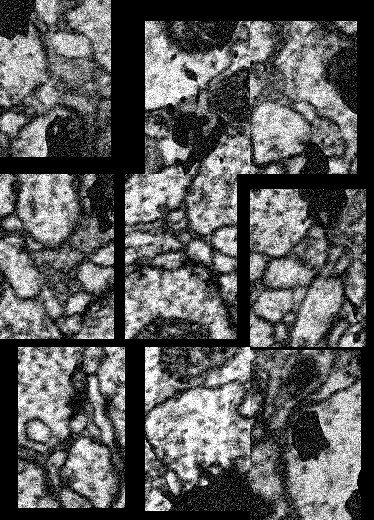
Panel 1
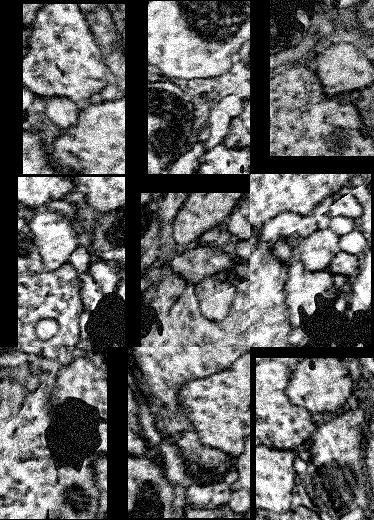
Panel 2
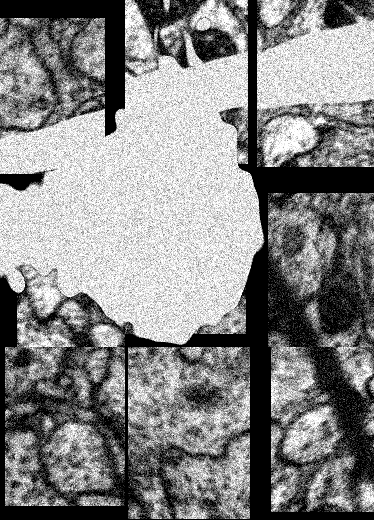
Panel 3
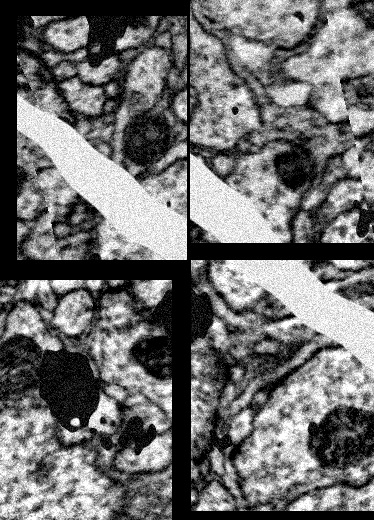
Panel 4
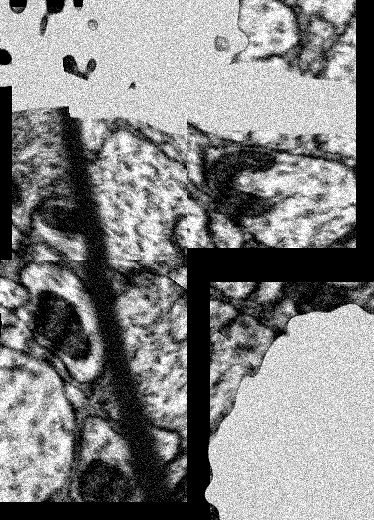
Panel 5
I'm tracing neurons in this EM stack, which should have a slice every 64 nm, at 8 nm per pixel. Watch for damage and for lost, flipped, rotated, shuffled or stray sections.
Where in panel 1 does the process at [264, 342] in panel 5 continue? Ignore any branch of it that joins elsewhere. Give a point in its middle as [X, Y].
[157, 329]

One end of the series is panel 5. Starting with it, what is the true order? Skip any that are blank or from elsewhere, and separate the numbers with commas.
5, 2, 3, 4, 1

